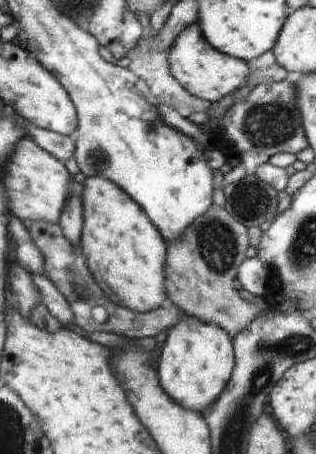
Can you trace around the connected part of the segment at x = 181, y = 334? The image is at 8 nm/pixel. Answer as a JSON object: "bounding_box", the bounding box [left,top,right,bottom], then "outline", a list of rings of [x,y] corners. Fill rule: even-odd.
{"bounding_box":[156,314,235,414],"outline":[[[183,314],[166,334],[156,361],[159,383],[172,401],[201,414],[224,393],[231,378],[235,365],[232,337],[218,325],[204,323],[198,317],[187,314]]]}

